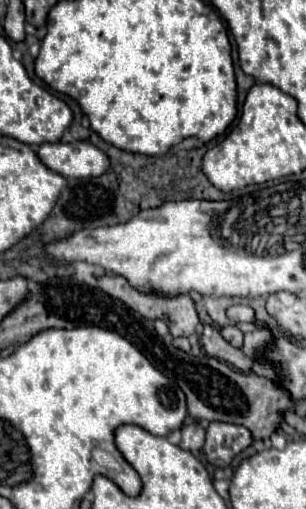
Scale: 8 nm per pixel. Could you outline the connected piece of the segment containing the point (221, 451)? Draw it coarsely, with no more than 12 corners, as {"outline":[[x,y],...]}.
{"outline":[[211,423],[205,457],[227,467],[253,443],[247,427]]}

